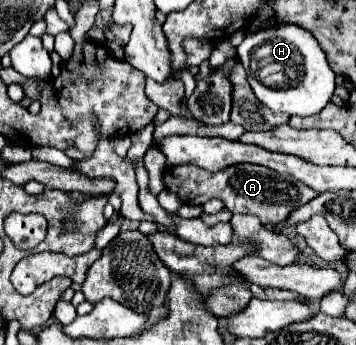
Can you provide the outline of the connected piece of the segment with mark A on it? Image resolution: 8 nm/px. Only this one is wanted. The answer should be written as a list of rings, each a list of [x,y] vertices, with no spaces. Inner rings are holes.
[[[235,164],[229,168],[223,168],[215,174],[205,172],[203,168],[193,166],[173,166],[165,168],[163,172],[165,188],[181,198],[183,204],[195,204],[201,206],[209,202],[211,198],[219,198],[225,202],[227,210],[233,214],[253,214],[261,220],[263,228],[271,232],[279,232],[281,224],[287,220],[287,216],[297,210],[299,206],[307,204],[317,196],[315,190],[311,190],[307,184],[295,180],[293,176],[279,174],[271,168],[259,166],[259,164]]]

